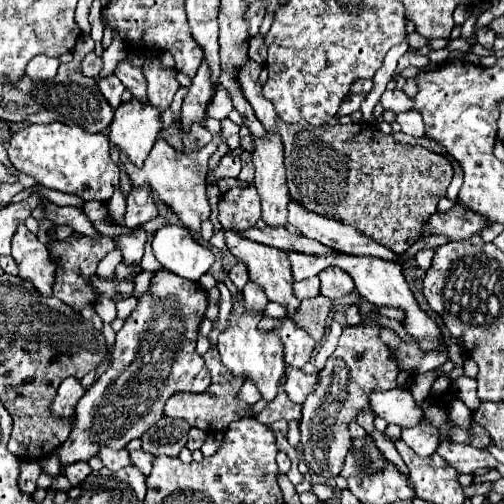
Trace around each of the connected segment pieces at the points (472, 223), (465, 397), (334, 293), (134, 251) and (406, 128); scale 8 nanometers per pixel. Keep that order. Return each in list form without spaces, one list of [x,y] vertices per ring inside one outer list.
[[[454,204],[448,212],[436,212],[428,224],[424,226],[424,236],[442,234],[450,240],[468,240],[472,234],[480,232],[488,220],[472,210],[464,210],[462,206]]]
[[[462,376],[458,380],[454,380],[450,384],[450,390],[474,412],[478,406],[480,406],[480,398],[476,394],[476,380],[474,378],[468,378],[468,376]]]
[[[326,268],[324,272],[320,272],[320,282],[322,282],[320,290],[322,296],[328,296],[332,300],[354,292],[354,282],[340,268]]]
[[[134,228],[132,234],[122,234],[114,238],[116,248],[122,252],[122,262],[124,264],[140,264],[142,254],[144,254],[144,242],[146,242],[146,232],[142,228]]]
[[[416,110],[398,114],[396,122],[402,126],[402,132],[406,132],[410,136],[424,136],[424,122],[422,122],[420,112],[416,112]]]

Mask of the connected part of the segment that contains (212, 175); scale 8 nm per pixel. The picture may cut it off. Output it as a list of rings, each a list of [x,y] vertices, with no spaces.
[[[224,156],[216,168],[208,170],[208,184],[218,184],[224,178],[236,178],[240,174],[240,158]]]

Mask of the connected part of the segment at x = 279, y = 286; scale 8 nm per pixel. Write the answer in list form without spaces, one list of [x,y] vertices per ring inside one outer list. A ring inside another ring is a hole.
[[[226,230],[226,246],[230,248],[230,252],[234,254],[234,258],[238,262],[244,262],[248,266],[248,272],[250,272],[250,280],[260,284],[268,296],[268,300],[274,300],[278,304],[282,304],[286,308],[286,316],[294,316],[300,308],[300,302],[296,300],[294,296],[294,290],[292,290],[292,272],[290,272],[290,262],[288,262],[288,254],[284,250],[278,250],[278,248],[272,248],[272,246],[264,246],[264,244],[258,244],[258,242],[250,242],[246,238],[242,238],[236,230]]]

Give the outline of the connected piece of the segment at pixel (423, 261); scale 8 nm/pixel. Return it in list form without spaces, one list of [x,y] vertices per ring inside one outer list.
[[[424,248],[424,250],[420,250],[414,258],[416,258],[416,262],[418,262],[418,268],[428,270],[428,268],[430,268],[430,264],[432,264],[432,258],[434,258],[434,250]]]

